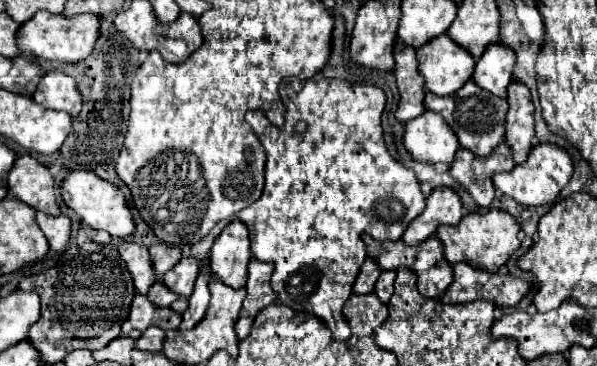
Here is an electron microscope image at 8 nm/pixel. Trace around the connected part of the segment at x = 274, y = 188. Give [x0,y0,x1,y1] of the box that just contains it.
[238,74,424,342]

